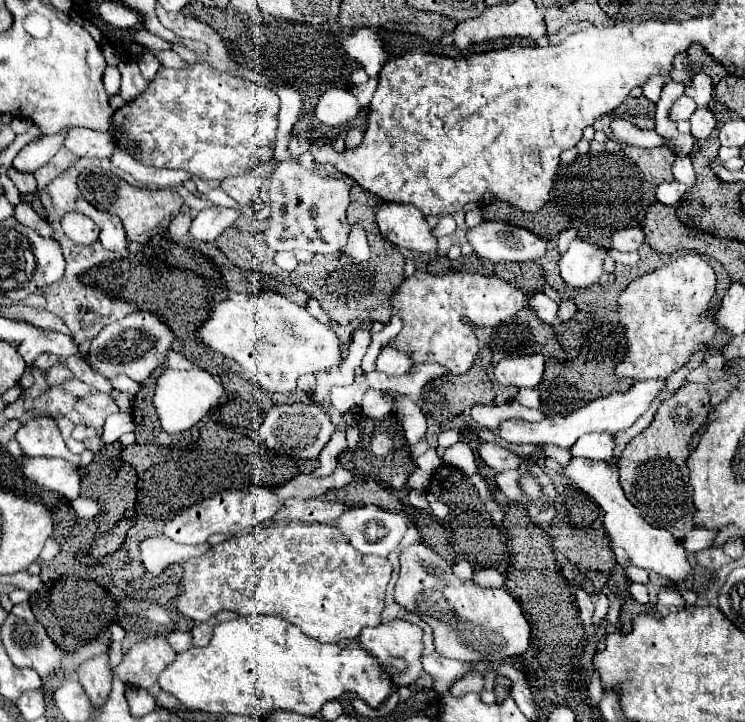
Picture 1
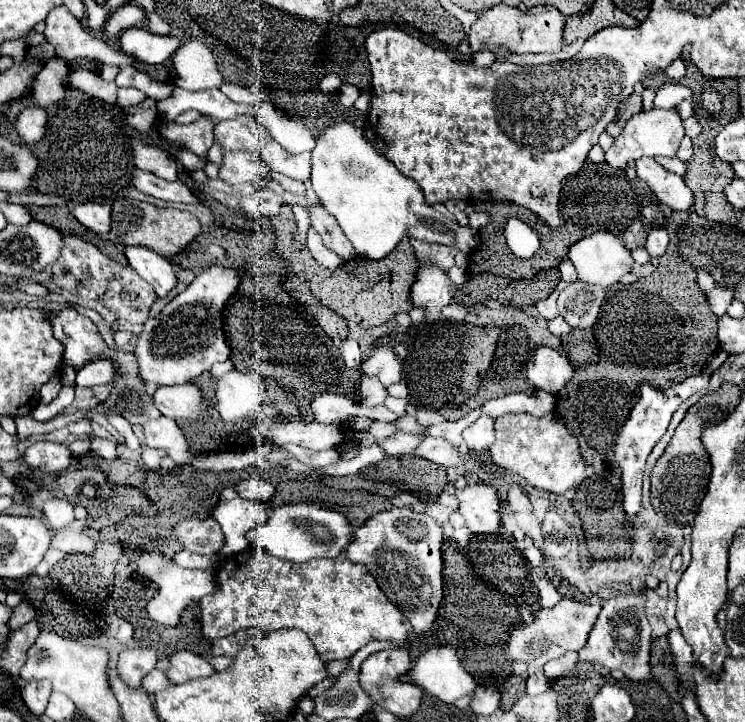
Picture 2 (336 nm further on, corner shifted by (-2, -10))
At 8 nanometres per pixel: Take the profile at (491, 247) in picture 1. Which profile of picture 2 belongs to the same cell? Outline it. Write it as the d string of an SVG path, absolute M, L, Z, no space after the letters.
M346 121L336 123L334 127L324 129L316 137L316 147L312 149L312 177L310 179L312 179L312 189L316 191L324 209L338 219L340 227L344 229L346 237L352 241L354 249L360 257L382 259L398 245L398 241L402 237L414 237L414 239L428 241L428 243L442 243L448 247L456 247L464 253L470 253L480 243L474 229L460 227L456 221L448 219L446 215L442 215L440 211L430 207L424 201L424 193L422 193L420 185L414 179L404 177L394 167L392 161L388 161L384 155L380 155L372 147L368 137L364 135L364 131L354 127L352 123L346 123Z

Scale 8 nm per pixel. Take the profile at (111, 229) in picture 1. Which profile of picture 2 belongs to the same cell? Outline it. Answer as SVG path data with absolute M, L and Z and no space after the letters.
M126 247L124 255L128 257L130 267L154 287L158 297L166 297L176 287L178 279L174 275L172 263L160 257L156 251L144 247Z

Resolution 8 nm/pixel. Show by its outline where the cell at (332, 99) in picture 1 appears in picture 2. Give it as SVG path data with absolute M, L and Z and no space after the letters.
M343 84L340 89L338 89L340 103L344 107L352 107L352 103L355 103L358 99L358 89L356 86L350 84Z

